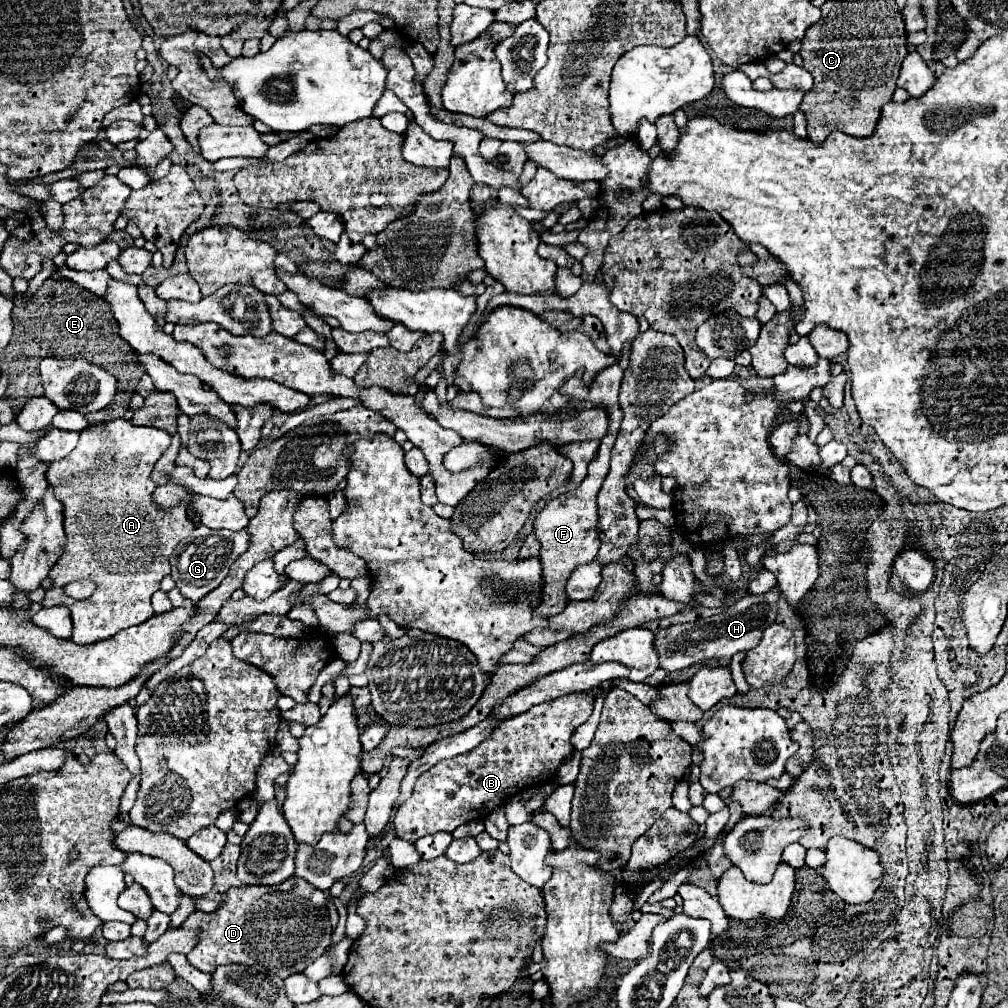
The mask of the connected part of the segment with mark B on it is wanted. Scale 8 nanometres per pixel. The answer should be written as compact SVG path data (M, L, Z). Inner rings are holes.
M592 691L570 693L550 703L534 705L530 711L518 717L504 719L504 723L500 723L490 737L474 747L474 751L438 761L418 777L412 797L398 807L392 821L396 835L414 843L430 833L452 833L466 821L484 819L490 811L504 805L510 795L516 795L530 785L550 781L554 775L558 775L560 765L574 751L570 739L576 727L588 721L592 709Z

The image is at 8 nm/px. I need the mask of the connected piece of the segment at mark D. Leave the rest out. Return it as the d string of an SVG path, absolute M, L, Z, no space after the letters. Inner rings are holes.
M290 877L276 887L232 887L214 913L194 911L182 923L182 929L198 931L198 943L186 955L188 963L204 973L214 973L214 967L230 963L254 965L280 979L302 973L332 943L326 901L324 891L298 877Z

